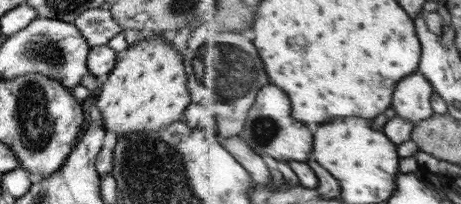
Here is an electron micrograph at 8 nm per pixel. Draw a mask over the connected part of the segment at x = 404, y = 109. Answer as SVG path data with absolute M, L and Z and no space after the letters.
M414 72L402 81L396 95L398 117L404 117L418 125L421 121L429 120L435 115L433 97L436 93L434 84L422 72Z

